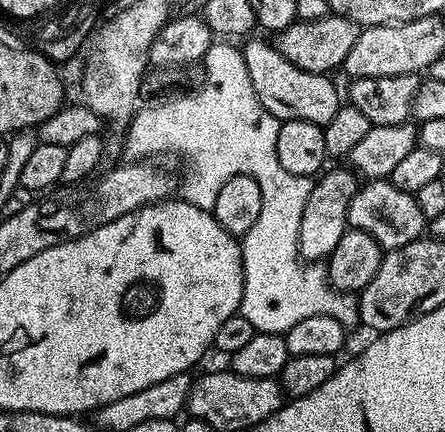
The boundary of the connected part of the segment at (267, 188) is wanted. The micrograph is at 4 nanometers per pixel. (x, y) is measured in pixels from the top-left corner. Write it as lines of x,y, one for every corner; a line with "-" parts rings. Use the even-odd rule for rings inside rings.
213,42
202,61
206,81
199,91
176,93
163,101
149,102
152,103
149,107
141,106
137,110
126,128
128,136
124,139
124,151
128,155
125,156
132,161
144,161
149,157
167,156
164,155
167,151
173,151
176,155
185,155
196,166
196,175
200,179
223,181
235,175
254,177
254,181
258,181
258,189
262,189
262,213
258,213
258,221
254,221
254,226
242,236
244,288
239,315
250,321
255,332
275,335
294,329
294,325
298,325
298,321
306,321
306,317
319,315
334,317
344,328
352,329
360,323
357,296
334,290
328,280
327,266
300,258
298,241
302,229
302,209
306,209
306,197
310,197
313,176
286,173
286,169
282,169
276,148
281,120
274,118
262,101
258,101
258,93
254,93
254,85
250,85
250,73
246,73
243,50
232,43
235,42

